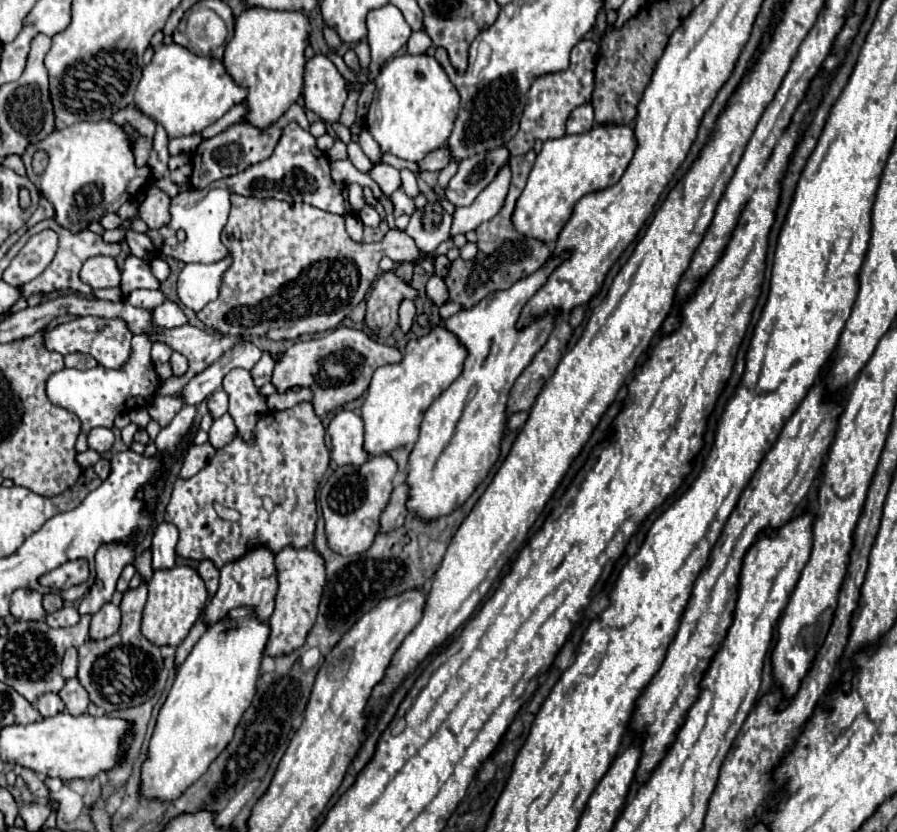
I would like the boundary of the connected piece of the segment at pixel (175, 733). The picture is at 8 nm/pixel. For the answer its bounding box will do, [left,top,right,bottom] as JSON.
[141,607,269,801]

